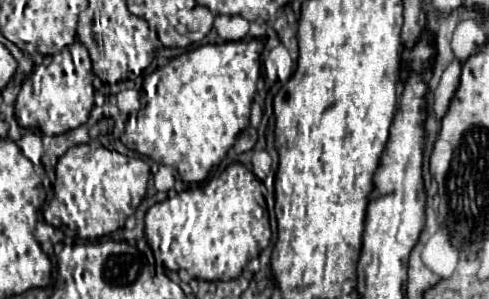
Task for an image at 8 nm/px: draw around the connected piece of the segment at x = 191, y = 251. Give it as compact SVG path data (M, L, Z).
M241 163L229 165L219 177L209 179L201 187L187 189L167 201L153 205L145 215L145 239L153 252L157 274L184 269L195 279L231 281L241 275L243 267L253 255L253 249L265 249L271 238L267 205L263 197L263 183Z

